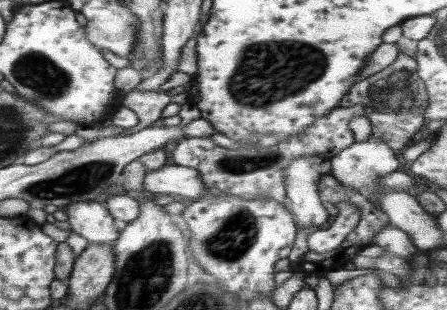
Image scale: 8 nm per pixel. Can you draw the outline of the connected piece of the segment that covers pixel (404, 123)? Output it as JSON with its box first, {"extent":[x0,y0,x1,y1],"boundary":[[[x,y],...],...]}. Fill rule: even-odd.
{"extent":[339,52,429,152],"boundary":[[[401,52],[397,59],[384,70],[370,78],[356,82],[343,96],[339,108],[361,104],[365,115],[372,125],[373,137],[381,137],[391,150],[400,152],[413,143],[413,136],[427,125],[425,112],[429,104],[429,93],[418,76],[418,65],[414,58]]]}

